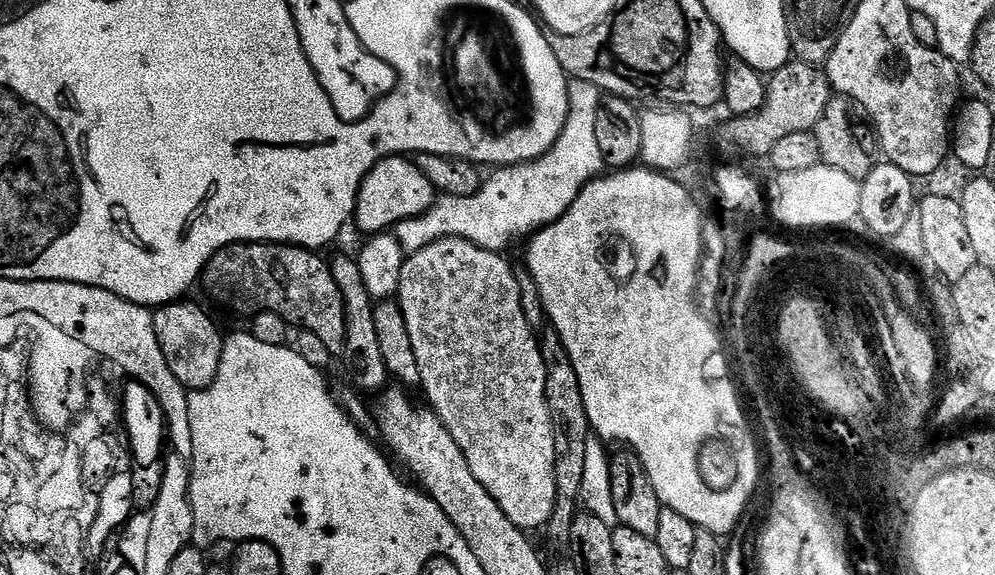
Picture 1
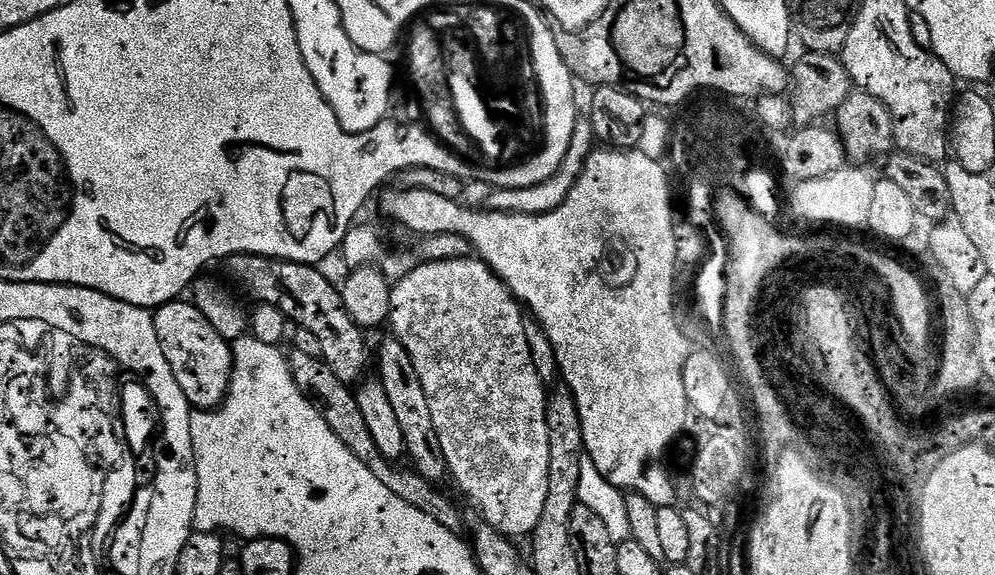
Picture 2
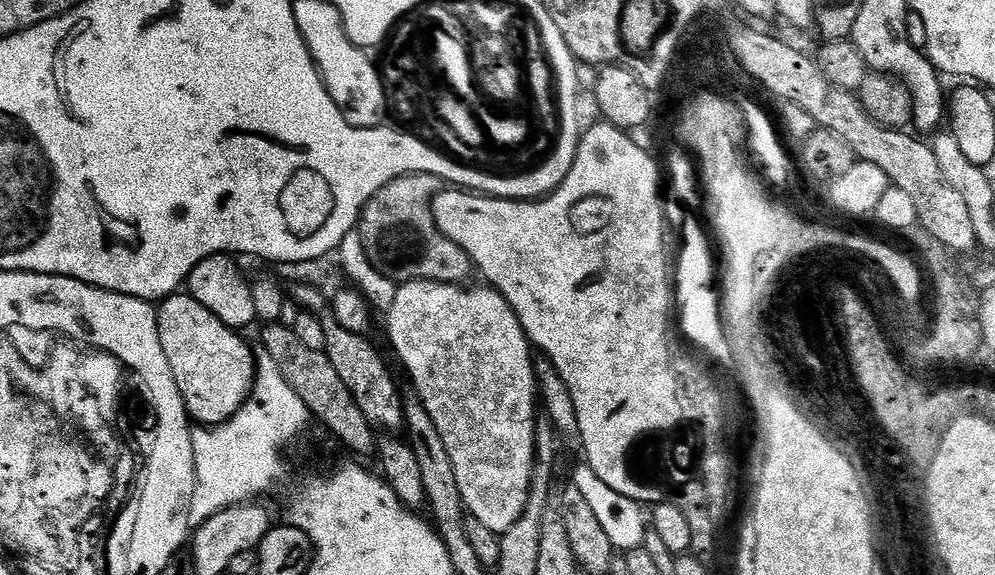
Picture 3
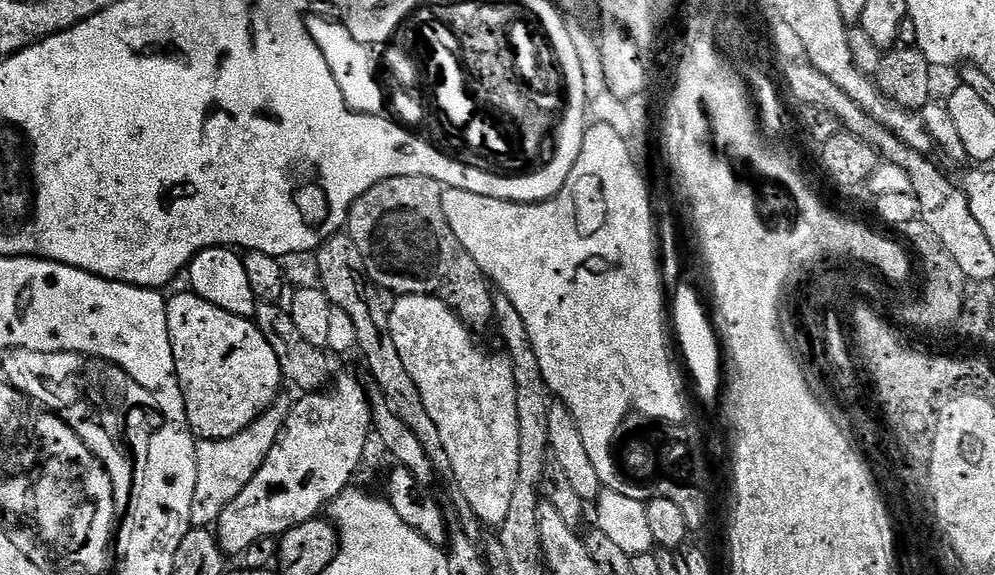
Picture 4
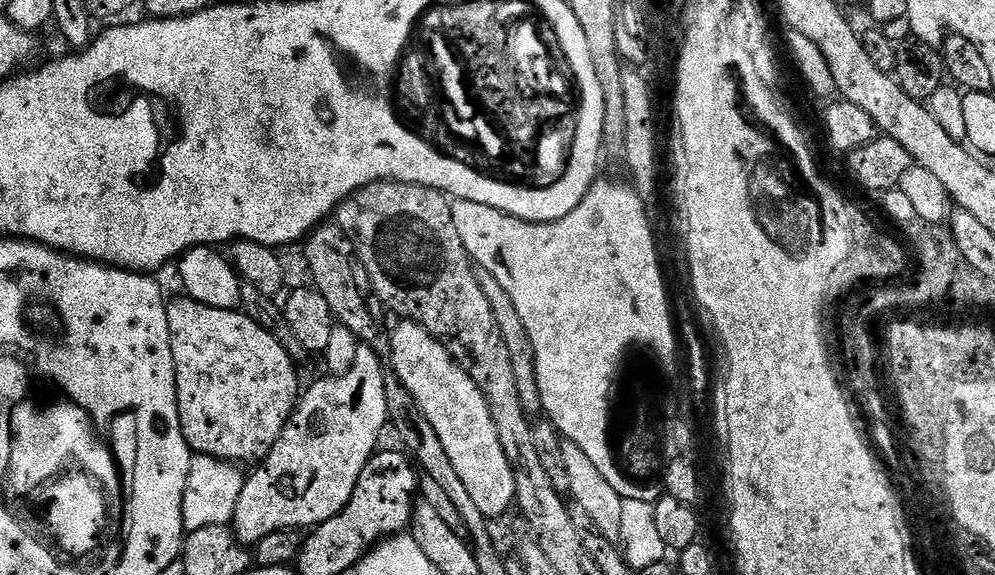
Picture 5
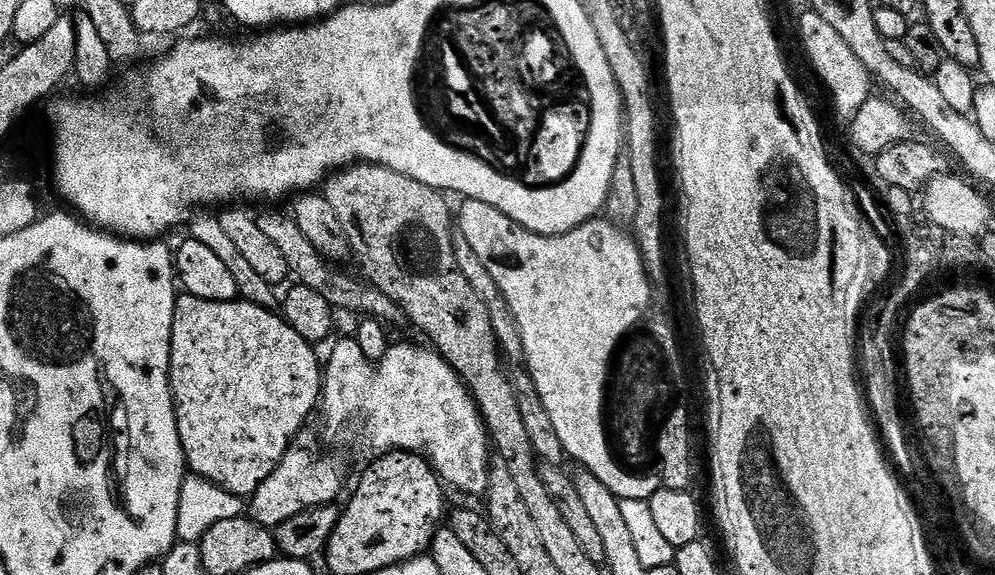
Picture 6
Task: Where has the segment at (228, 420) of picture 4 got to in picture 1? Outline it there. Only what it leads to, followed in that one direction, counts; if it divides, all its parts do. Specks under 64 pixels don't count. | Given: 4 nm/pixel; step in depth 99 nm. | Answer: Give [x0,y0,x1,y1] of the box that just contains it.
[150,302,225,390]

